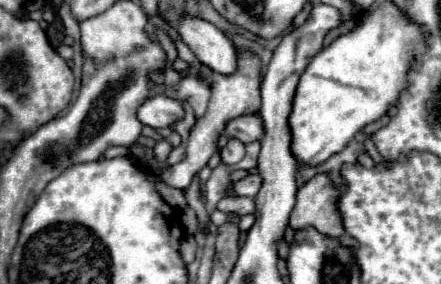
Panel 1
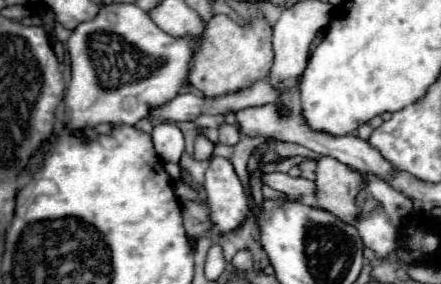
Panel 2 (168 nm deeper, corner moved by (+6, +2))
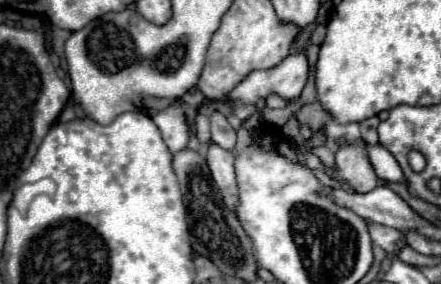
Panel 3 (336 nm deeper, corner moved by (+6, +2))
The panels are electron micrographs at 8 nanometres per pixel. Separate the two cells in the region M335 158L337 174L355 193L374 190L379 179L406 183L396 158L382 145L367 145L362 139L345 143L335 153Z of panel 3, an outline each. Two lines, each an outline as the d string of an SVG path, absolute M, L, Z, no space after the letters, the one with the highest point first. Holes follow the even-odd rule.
M362 139L341 145L335 158L337 174L355 193L363 194L378 187L379 178Z
M367 145L367 152L370 163L379 179L384 179L388 183L406 183L404 173L400 169L396 158L384 146Z

